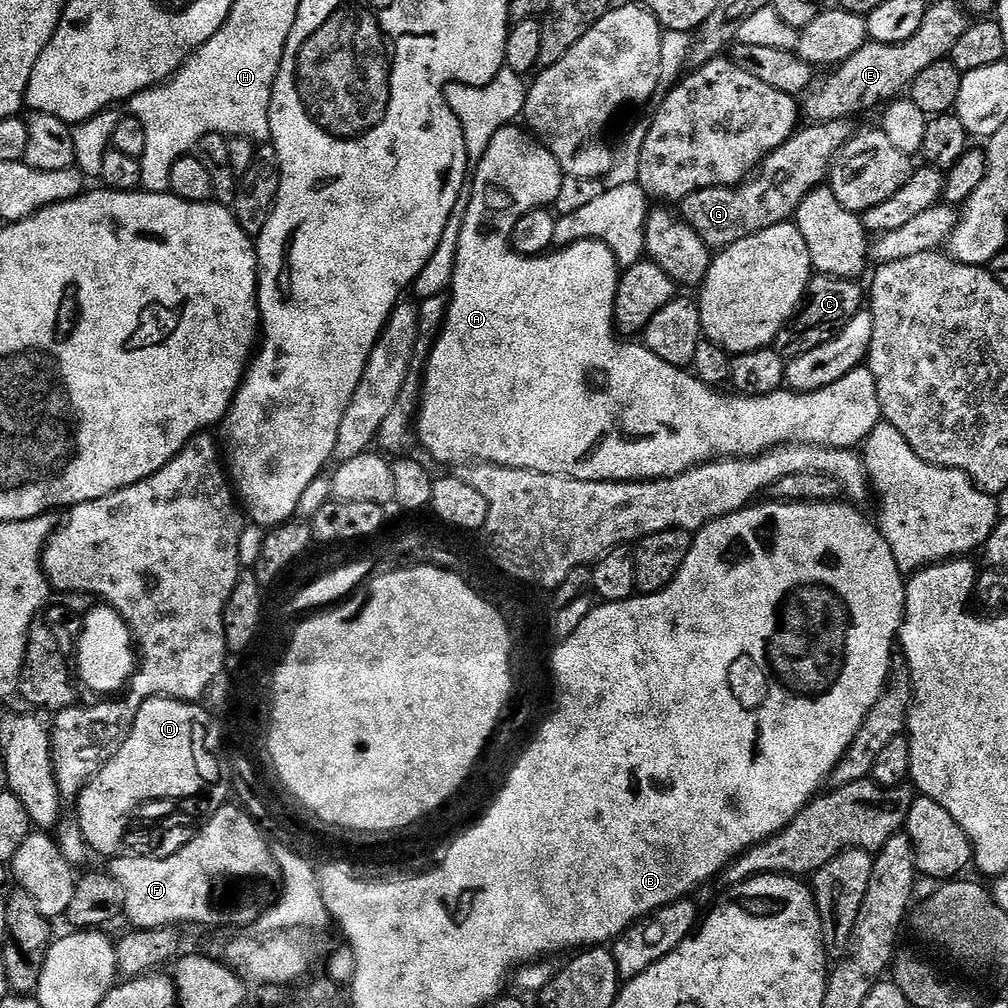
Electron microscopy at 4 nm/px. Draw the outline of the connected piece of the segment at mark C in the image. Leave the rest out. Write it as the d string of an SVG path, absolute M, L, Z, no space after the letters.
M813 275L808 282L808 289L804 291L804 299L796 309L796 315L776 336L774 347L780 357L787 362L806 354L806 350L814 350L814 346L822 346L833 340L850 322L850 318L854 318L865 307L866 292L858 285L856 280Z

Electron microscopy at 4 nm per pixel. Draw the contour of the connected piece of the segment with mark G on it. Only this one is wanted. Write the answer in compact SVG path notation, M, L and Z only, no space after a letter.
M826 120L801 127L778 150L760 163L754 178L730 188L700 188L678 204L678 216L713 250L729 248L747 236L770 230L770 226L789 223L802 198L829 179L832 162L845 142L854 135L853 121Z

